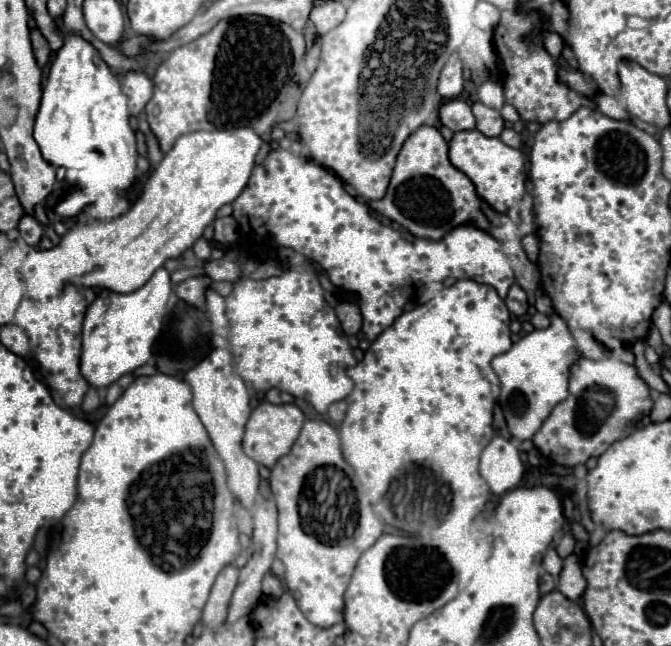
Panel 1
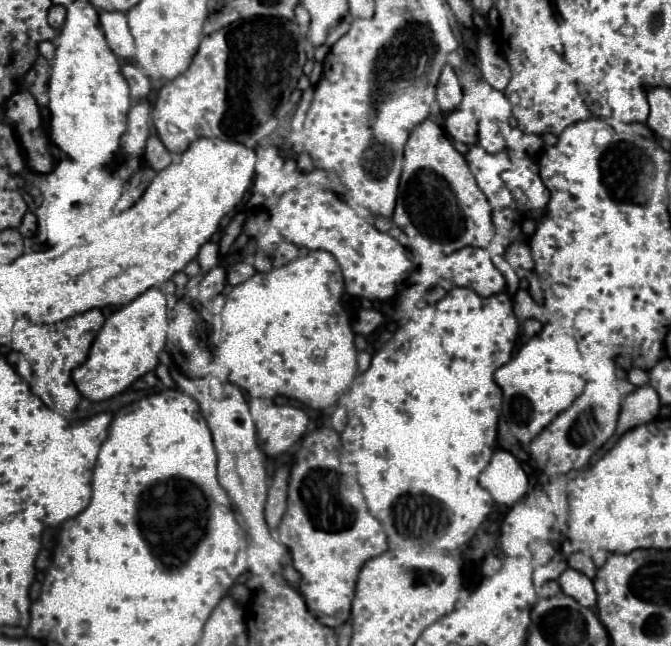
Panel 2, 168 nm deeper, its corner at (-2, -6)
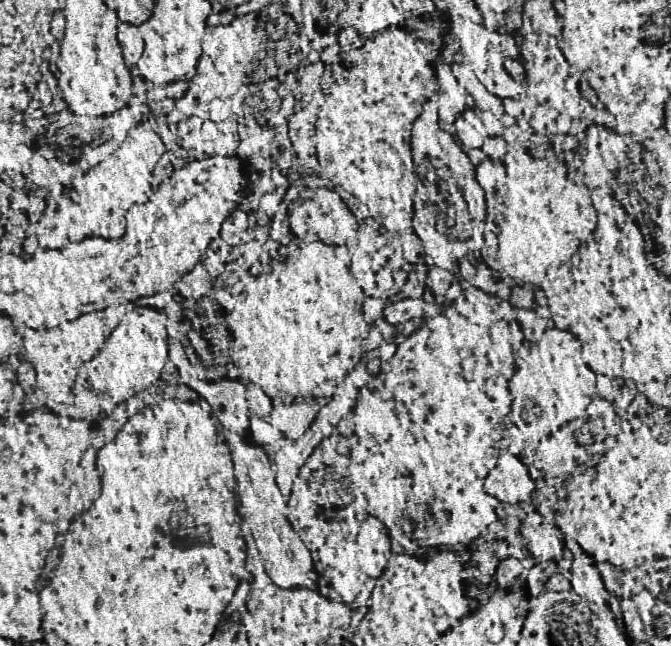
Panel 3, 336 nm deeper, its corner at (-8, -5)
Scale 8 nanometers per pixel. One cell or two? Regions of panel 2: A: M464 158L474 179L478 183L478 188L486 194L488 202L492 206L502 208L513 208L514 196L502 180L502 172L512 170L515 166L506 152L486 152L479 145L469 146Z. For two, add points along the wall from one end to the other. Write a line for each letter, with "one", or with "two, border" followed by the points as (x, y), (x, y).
A: one

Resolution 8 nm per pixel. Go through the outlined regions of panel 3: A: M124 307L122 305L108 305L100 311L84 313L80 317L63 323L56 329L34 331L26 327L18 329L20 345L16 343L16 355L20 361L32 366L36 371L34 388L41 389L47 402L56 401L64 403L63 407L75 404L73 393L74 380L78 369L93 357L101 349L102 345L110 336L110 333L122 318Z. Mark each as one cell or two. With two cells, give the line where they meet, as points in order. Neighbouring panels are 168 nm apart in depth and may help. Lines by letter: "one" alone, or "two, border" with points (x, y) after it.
A: one

